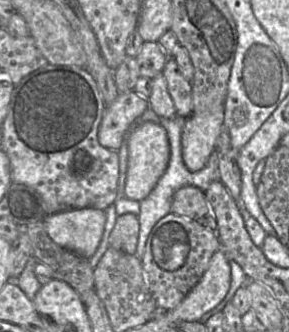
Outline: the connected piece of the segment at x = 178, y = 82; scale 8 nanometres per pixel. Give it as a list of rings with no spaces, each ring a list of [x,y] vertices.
[[[168,58],[162,74],[166,79],[168,92],[173,100],[176,115],[184,118],[190,117],[193,111],[191,83],[183,76],[173,58]]]

